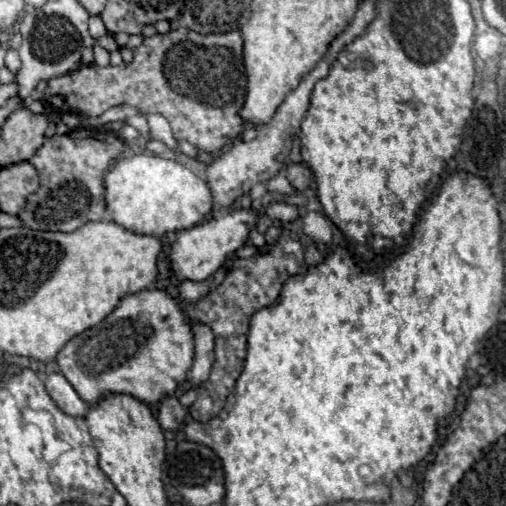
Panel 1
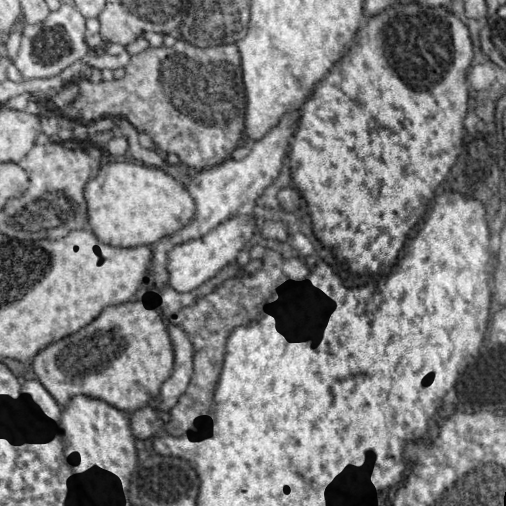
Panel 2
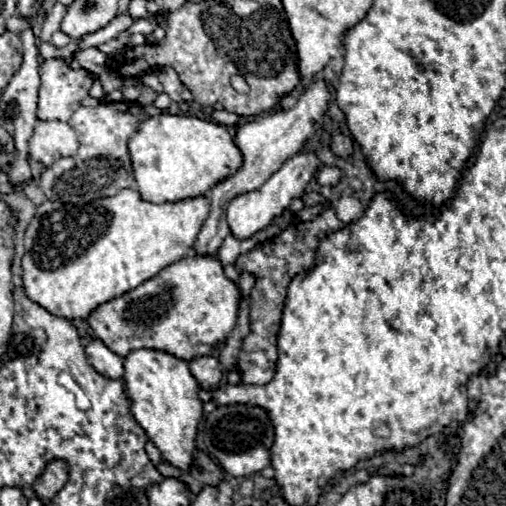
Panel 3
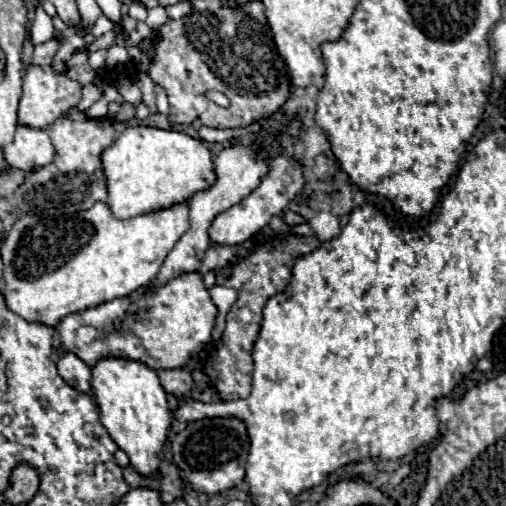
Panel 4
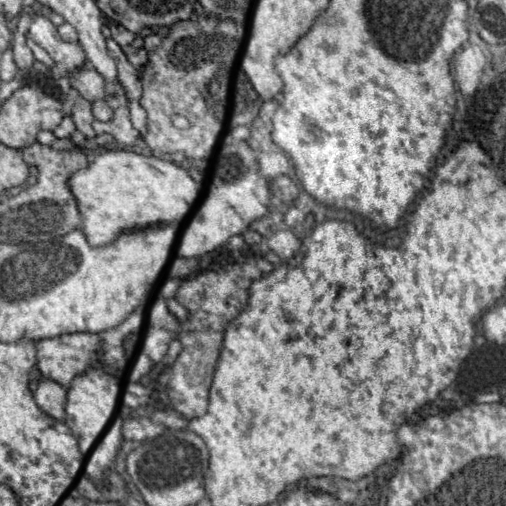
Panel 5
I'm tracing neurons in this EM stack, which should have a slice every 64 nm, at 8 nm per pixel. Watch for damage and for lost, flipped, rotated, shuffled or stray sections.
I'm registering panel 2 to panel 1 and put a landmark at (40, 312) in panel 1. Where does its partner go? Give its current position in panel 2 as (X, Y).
(20, 319)

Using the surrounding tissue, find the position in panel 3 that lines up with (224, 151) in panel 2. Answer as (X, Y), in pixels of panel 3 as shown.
(271, 100)

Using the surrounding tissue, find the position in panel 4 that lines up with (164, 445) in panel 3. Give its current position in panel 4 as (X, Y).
(134, 460)

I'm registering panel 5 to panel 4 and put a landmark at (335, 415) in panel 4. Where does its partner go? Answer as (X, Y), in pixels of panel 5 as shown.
(292, 437)

